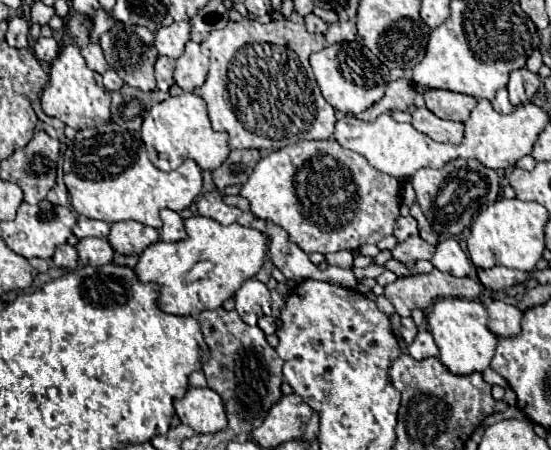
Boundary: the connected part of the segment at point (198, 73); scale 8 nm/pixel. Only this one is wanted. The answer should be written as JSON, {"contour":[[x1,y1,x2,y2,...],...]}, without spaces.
{"contour":[[187,42,183,56,177,58,175,82,185,92,195,92,203,86,209,70,209,58,201,52,197,42]]}

